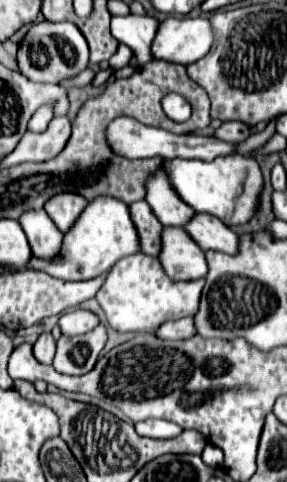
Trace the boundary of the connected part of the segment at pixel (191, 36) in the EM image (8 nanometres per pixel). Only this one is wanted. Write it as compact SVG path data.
M167 17L159 23L151 43L153 59L189 65L199 61L213 43L213 31L207 17Z

